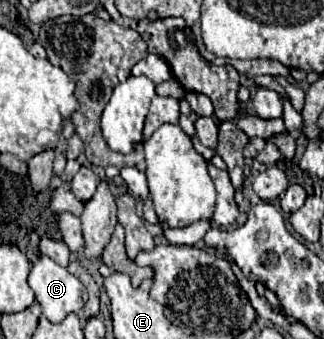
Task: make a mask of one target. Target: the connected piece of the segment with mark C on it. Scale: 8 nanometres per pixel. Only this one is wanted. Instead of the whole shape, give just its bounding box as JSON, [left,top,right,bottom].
[28,257,88,323]

